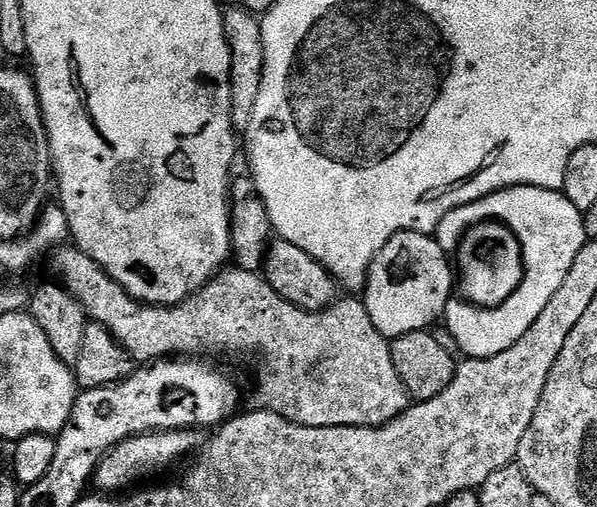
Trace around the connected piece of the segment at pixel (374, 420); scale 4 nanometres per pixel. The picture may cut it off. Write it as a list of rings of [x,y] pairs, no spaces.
[[[63,247],[58,251],[60,251],[60,253],[55,257],[55,269],[59,273],[63,273],[63,278],[61,278],[63,288],[68,289],[68,291],[78,299],[79,308],[84,309],[88,318],[90,318],[94,324],[96,321],[97,324],[104,325],[104,327],[107,328],[104,330],[119,342],[119,346],[129,354],[132,362],[154,363],[164,359],[207,359],[210,358],[210,353],[228,353],[231,357],[251,357],[256,353],[256,355],[260,357],[260,361],[255,365],[255,373],[259,376],[259,401],[263,404],[260,406],[268,413],[276,413],[285,419],[289,419],[293,423],[297,423],[301,427],[309,427],[310,429],[333,429],[335,427],[341,427],[342,425],[345,427],[357,427],[358,429],[377,429],[390,425],[392,421],[396,421],[397,418],[403,416],[409,408],[407,388],[403,386],[401,379],[397,375],[397,369],[393,367],[393,355],[391,354],[388,338],[382,337],[377,331],[377,327],[373,327],[373,319],[367,313],[367,308],[363,306],[362,300],[343,301],[343,299],[339,299],[336,300],[330,309],[323,309],[320,313],[310,313],[301,307],[297,307],[293,303],[289,303],[285,299],[281,299],[281,295],[277,295],[277,291],[273,291],[273,287],[267,282],[266,276],[260,275],[259,273],[250,273],[238,267],[231,267],[226,271],[220,272],[200,293],[194,293],[189,300],[183,301],[180,305],[172,305],[170,307],[145,305],[141,301],[133,300],[133,298],[131,298],[89,254],[84,253],[82,249],[78,247]]]

